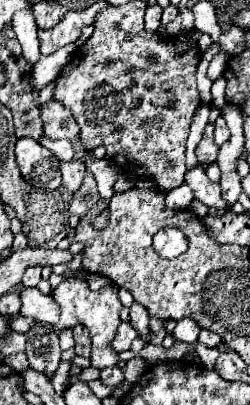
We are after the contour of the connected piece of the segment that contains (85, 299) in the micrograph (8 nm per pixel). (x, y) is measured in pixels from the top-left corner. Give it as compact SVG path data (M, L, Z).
M68 278L64 280L58 288L54 288L52 292L54 300L60 306L60 320L54 324L54 330L62 330L62 328L72 328L76 324L82 324L90 330L90 338L92 338L92 356L90 356L90 366L92 368L108 368L108 366L116 366L118 364L118 354L112 348L112 340L116 334L116 328L120 324L120 300L118 300L118 286L116 284L106 284L104 288L92 292L82 280L78 278Z

